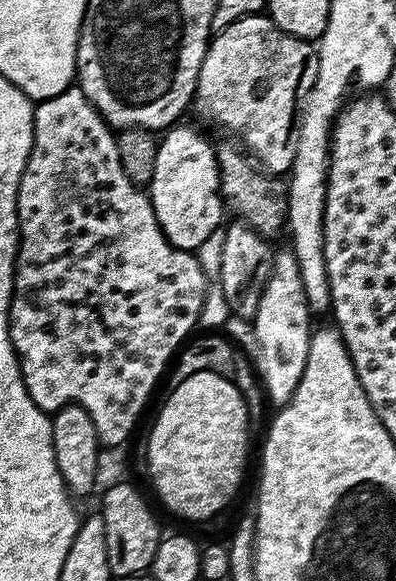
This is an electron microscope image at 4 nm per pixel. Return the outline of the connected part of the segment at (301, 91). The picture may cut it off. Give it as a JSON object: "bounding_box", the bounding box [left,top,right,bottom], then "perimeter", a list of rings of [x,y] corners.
{"bounding_box":[192,16,318,175],"perimeter":[[[269,16],[245,17],[213,34],[198,72],[192,109],[204,120],[211,121],[222,129],[246,129],[250,121],[254,121],[253,160],[267,174],[286,175],[292,167],[292,159],[296,159],[296,139],[300,135],[302,104],[308,91],[312,91],[316,83],[317,70],[318,51],[311,42],[285,33]]]}

